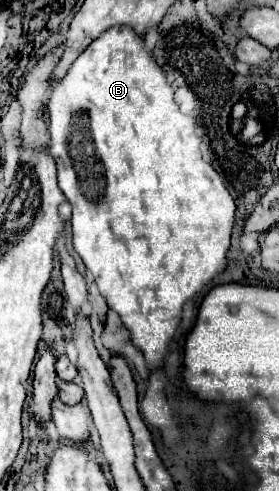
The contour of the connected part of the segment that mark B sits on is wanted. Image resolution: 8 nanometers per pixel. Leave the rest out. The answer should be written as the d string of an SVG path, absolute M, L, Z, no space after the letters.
M112 27L112 29L104 31L98 39L94 39L78 55L78 59L72 63L70 71L52 85L50 99L48 99L46 107L48 107L48 123L50 123L50 135L52 135L50 155L54 157L54 161L58 165L58 185L60 185L62 193L66 195L68 203L72 205L74 249L82 257L86 269L94 275L96 285L98 285L100 293L106 297L110 309L114 309L120 315L122 323L130 331L132 343L138 349L142 349L148 367L154 369L162 361L162 357L166 353L166 345L172 339L172 335L180 323L182 305L190 297L194 297L218 271L222 271L226 267L226 251L230 247L230 233L232 233L234 211L236 211L234 199L228 193L228 189L224 187L224 183L222 183L220 175L214 171L214 167L208 165L206 161L202 161L200 137L196 135L194 117L184 115L180 111L178 103L174 101L174 89L166 81L164 71L154 61L152 53L146 49L142 35L132 31L132 27Z

